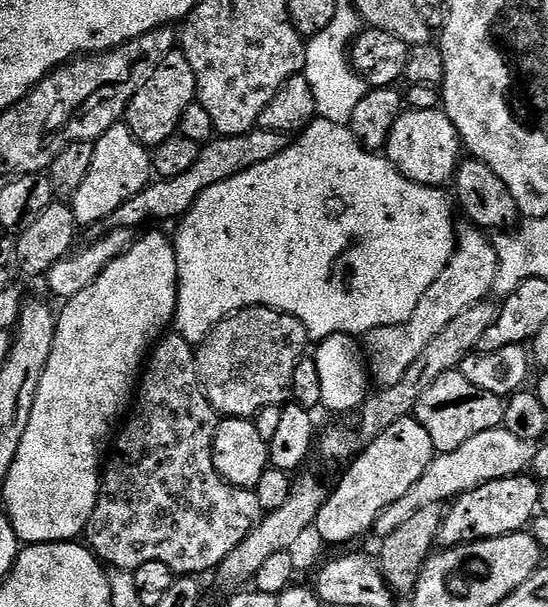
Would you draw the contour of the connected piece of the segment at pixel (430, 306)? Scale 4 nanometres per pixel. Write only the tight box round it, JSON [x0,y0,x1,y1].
[362,223,498,386]

